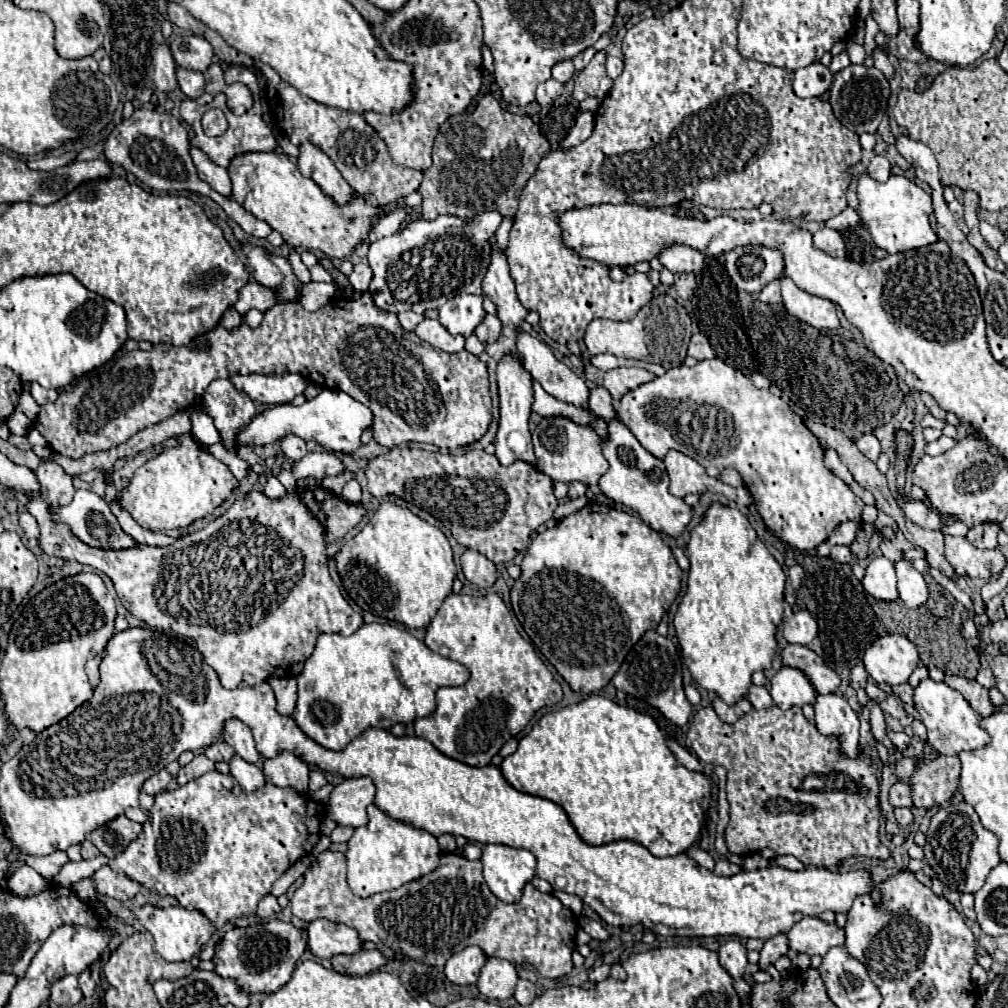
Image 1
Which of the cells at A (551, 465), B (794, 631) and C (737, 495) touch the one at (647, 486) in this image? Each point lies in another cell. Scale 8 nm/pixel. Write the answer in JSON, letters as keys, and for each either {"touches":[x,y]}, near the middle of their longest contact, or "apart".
{"A":{"touches":[605,459]},"B":"apart","C":{"touches":[668,482]}}

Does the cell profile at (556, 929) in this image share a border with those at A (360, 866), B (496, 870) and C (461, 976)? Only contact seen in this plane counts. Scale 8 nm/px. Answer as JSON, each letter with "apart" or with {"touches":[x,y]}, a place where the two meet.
{"A":{"touches":[387,890]},"B":{"touches":[496,895]},"C":{"touches":[463,949]}}

